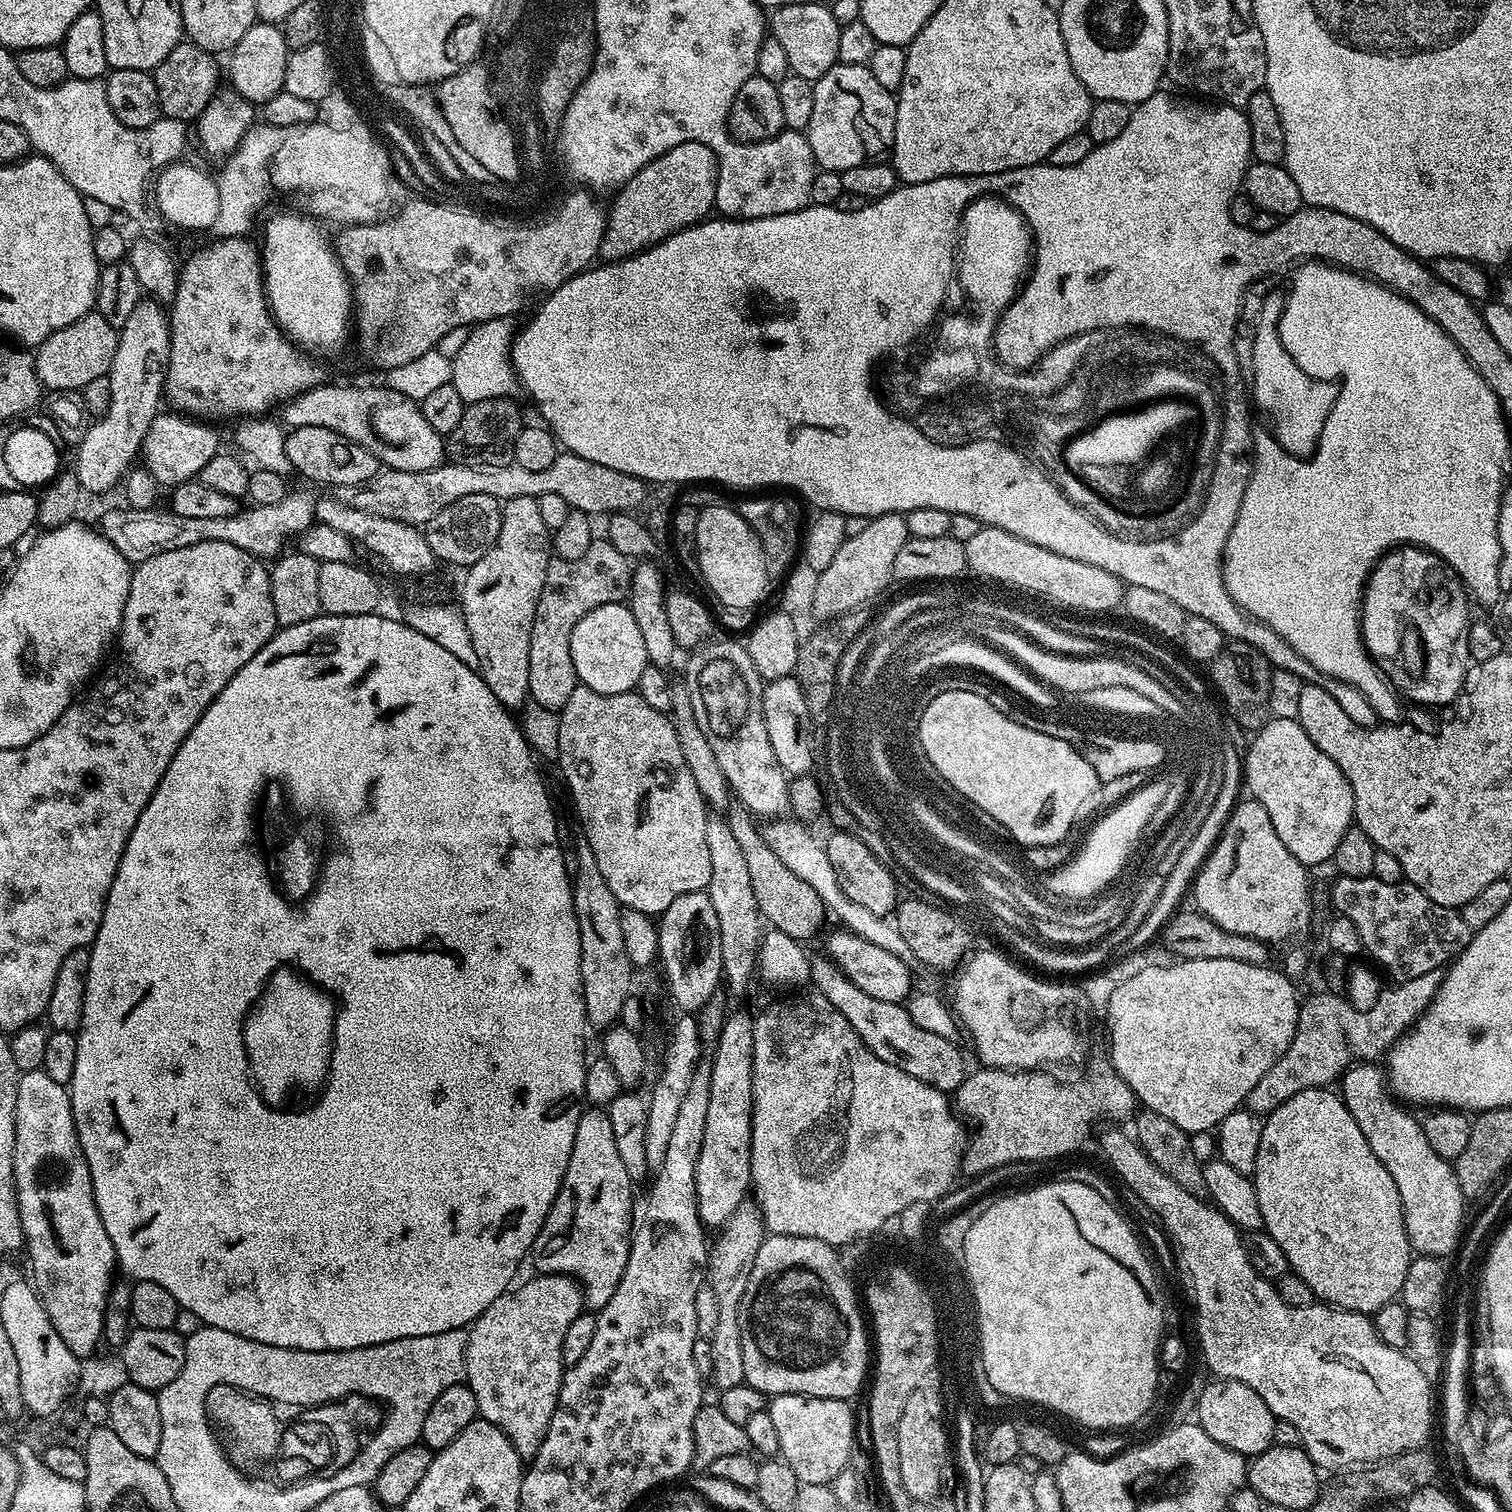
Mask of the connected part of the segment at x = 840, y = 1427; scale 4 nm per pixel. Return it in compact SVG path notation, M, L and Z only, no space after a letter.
M782 1394L773 1396L767 1401L766 1411L770 1414L770 1419L774 1421L778 1434L779 1455L790 1466L790 1470L794 1470L801 1484L831 1485L837 1474L851 1461L854 1455L852 1443L856 1440L856 1424L852 1421L852 1406L847 1400L802 1394Z

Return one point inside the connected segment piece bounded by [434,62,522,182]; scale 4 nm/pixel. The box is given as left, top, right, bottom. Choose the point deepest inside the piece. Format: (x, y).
(471, 113)

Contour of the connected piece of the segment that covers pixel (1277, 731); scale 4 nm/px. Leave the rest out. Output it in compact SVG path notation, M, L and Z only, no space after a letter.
M1269 719L1255 733L1252 745L1242 762L1243 783L1250 791L1251 799L1257 800L1270 814L1270 822L1274 822L1274 830L1278 830L1278 838L1282 838L1282 846L1298 858L1305 866L1324 864L1333 859L1338 844L1342 842L1342 834L1353 827L1356 811L1354 810L1354 794L1350 790L1350 782L1338 770L1338 766L1314 742L1310 742L1310 734L1302 730L1300 721Z

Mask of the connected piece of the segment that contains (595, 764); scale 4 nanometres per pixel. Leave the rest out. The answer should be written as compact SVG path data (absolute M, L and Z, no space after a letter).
M578 686L574 694L570 694L566 706L560 709L560 725L558 726L558 767L564 771L564 780L568 783L568 792L572 795L572 804L576 807L576 816L584 827L583 839L587 840L590 850L594 850L594 858L598 858L598 866L606 877L606 886L614 890L614 898L624 908L633 908L655 917L664 913L674 902L674 898L682 898L682 894L702 892L710 882L710 850L706 847L706 822L710 819L710 809L705 804L698 785L694 782L694 774L690 774L690 766L686 766L686 758L682 758L682 749L678 746L678 734L674 730L671 719L665 713L654 710L635 691L622 694L598 694L594 690Z

